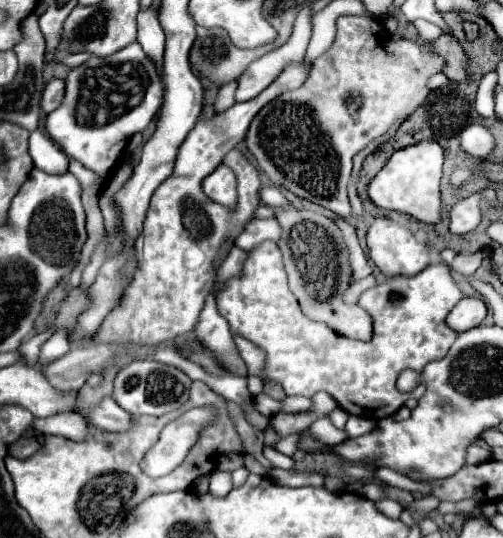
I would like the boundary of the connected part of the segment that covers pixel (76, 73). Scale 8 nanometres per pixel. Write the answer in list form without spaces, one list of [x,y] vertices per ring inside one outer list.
[[[138,42],[122,48],[118,54],[100,58],[90,56],[84,64],[72,68],[66,76],[66,96],[62,100],[62,106],[54,110],[50,116],[46,116],[46,130],[50,138],[62,146],[62,150],[78,160],[84,168],[92,170],[96,176],[100,176],[100,184],[108,180],[112,170],[124,160],[124,150],[130,142],[130,138],[136,132],[144,132],[148,124],[156,118],[160,106],[162,106],[162,82],[156,70],[156,64],[152,58],[148,58]]]

